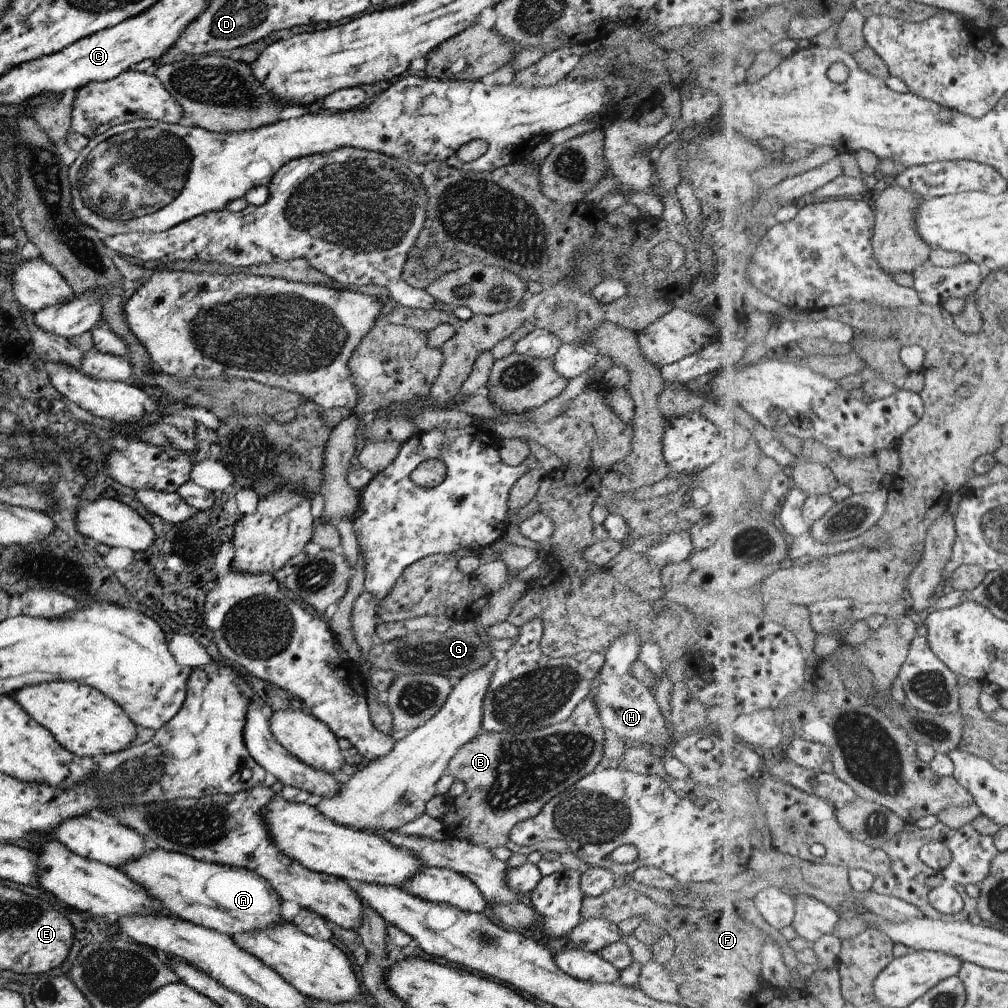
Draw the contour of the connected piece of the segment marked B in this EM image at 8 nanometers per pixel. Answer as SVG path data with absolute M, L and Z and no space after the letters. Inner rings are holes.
M589 696L573 708L567 720L535 731L508 734L481 730L447 762L446 771L461 780L464 788L459 796L450 800L447 812L441 818L446 837L465 840L473 846L483 846L487 851L501 846L513 853L513 844L509 840L511 828L536 816L553 796L593 772L602 757L604 732Z

